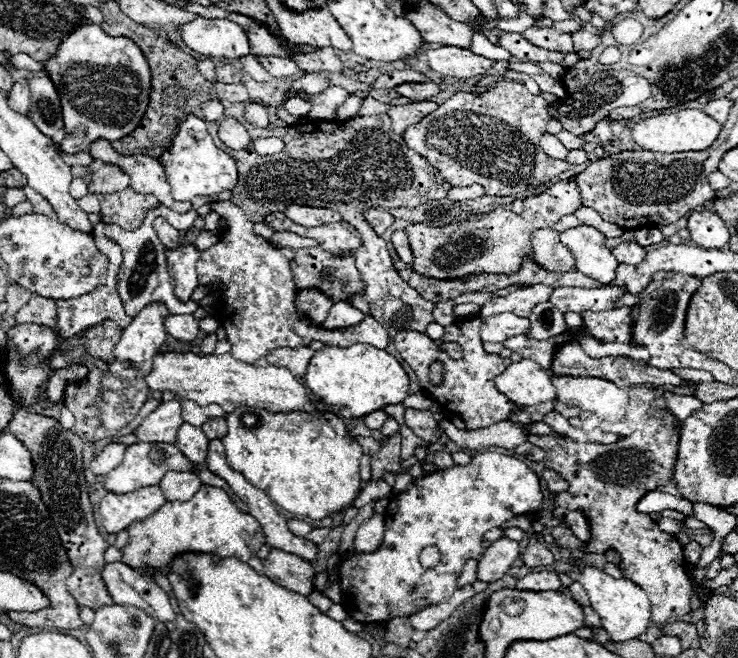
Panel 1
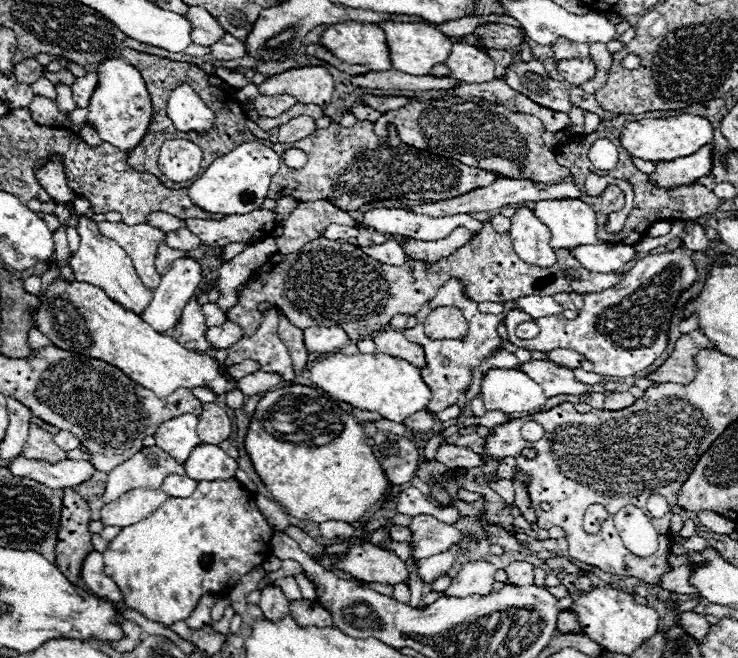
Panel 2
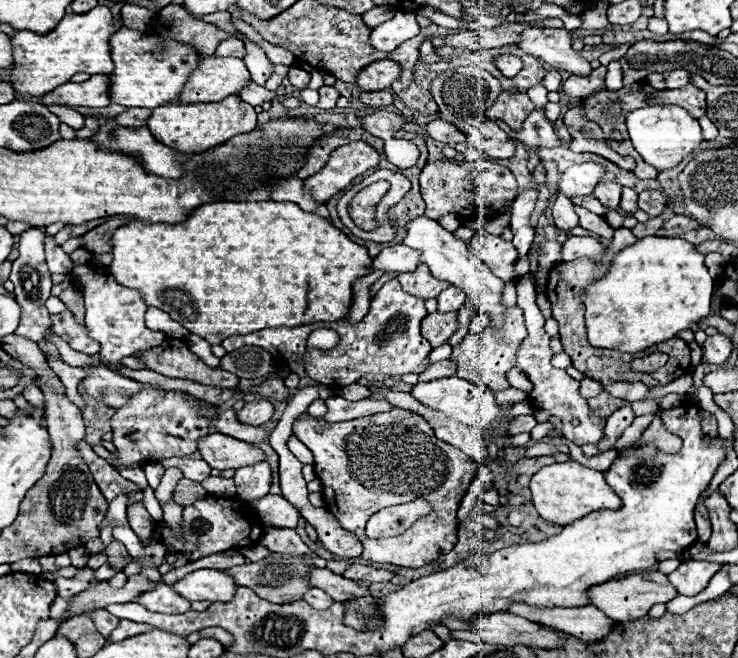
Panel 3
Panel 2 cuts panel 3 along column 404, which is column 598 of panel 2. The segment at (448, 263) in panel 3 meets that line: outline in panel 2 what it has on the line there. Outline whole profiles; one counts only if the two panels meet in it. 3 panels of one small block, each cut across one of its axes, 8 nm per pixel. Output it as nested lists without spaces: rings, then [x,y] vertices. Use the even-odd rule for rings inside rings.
[[[542,200],[526,206],[550,228],[552,248],[572,250],[578,244],[608,244],[596,236],[596,214],[582,200]]]

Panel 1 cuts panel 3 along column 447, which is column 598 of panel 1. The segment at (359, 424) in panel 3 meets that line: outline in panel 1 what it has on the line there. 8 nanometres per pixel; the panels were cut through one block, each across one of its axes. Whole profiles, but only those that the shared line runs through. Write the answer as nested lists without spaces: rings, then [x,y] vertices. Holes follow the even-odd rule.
[[[660,408],[646,424],[646,430],[634,432],[612,444],[580,444],[570,438],[536,434],[528,434],[528,442],[544,448],[546,468],[560,472],[570,484],[568,490],[554,498],[554,518],[564,518],[568,512],[580,510],[590,524],[590,540],[582,550],[588,554],[606,554],[614,548],[620,556],[622,578],[632,580],[650,596],[652,622],[668,624],[690,612],[692,584],[688,578],[688,564],[684,560],[682,544],[662,532],[650,516],[640,514],[636,504],[642,496],[672,480],[682,424]]]

